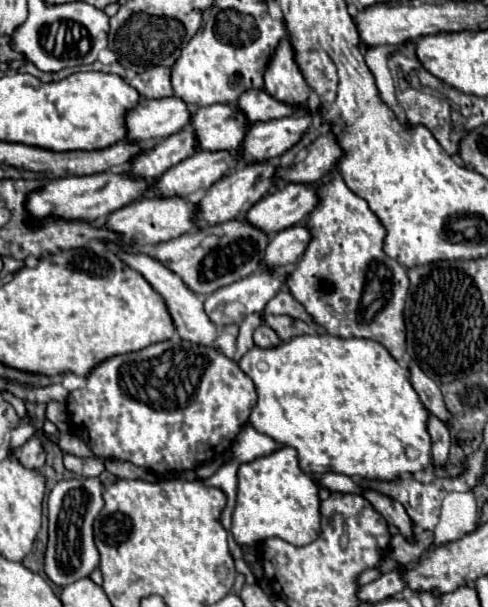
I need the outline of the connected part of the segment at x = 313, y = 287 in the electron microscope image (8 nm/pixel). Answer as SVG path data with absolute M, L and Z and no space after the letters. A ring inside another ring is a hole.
M340 175L320 183L316 193L320 201L306 219L312 239L296 269L286 277L292 297L326 333L344 339L366 337L378 341L396 361L402 361L406 351L402 317L408 295L406 269L382 251L384 227L368 209L368 203L344 185ZM326 287L334 287L334 293L328 295Z

